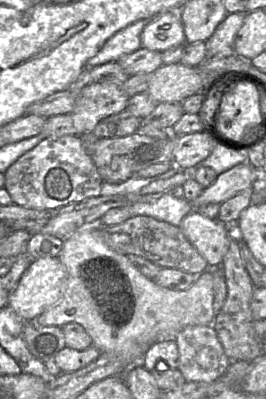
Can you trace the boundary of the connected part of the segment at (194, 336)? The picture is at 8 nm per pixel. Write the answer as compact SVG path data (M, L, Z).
M212 325L188 326L176 337L178 370L186 382L210 383L230 365Z

